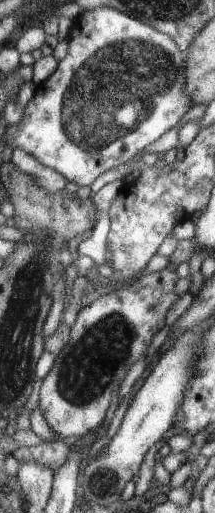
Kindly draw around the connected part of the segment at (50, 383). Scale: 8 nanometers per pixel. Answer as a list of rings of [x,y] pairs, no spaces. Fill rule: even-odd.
[[[163,268],[142,275],[128,287],[109,292],[107,296],[101,296],[88,306],[79,308],[73,324],[69,326],[68,343],[56,353],[52,368],[42,377],[39,389],[38,408],[53,433],[61,437],[73,435],[80,438],[101,425],[107,413],[111,393],[119,385],[119,381],[122,381],[133,361],[141,354],[150,355],[151,349],[145,346],[151,343],[149,340],[159,325],[163,325],[167,309],[179,298],[173,290],[175,279],[178,279],[175,272],[171,273]]]

